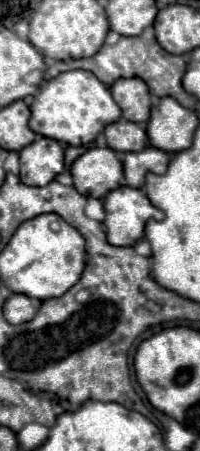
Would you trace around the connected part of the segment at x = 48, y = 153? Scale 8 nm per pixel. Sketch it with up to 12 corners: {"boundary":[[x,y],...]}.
{"boundary":[[40,136],[20,150],[20,180],[46,186],[64,172],[64,148]]}

